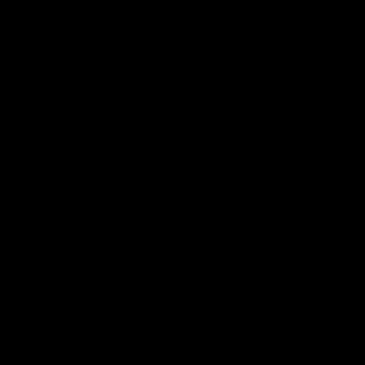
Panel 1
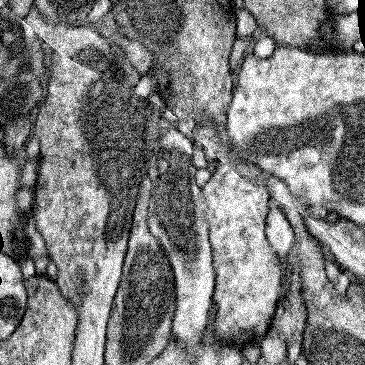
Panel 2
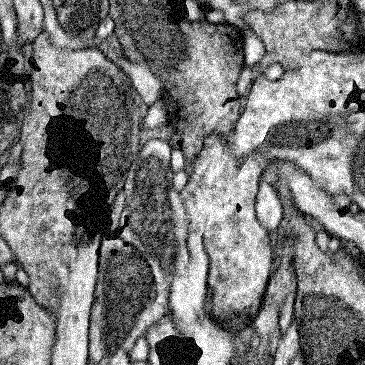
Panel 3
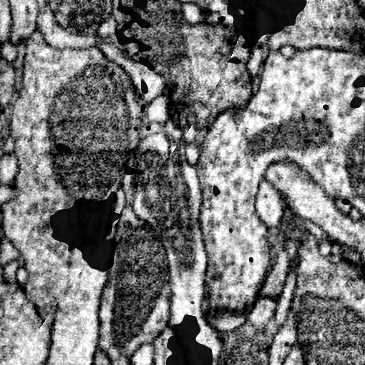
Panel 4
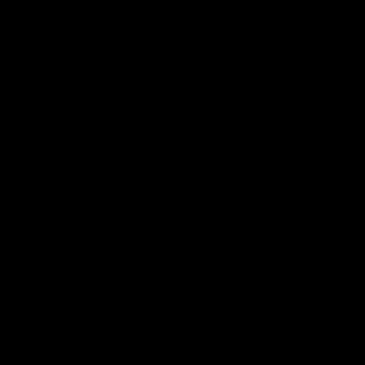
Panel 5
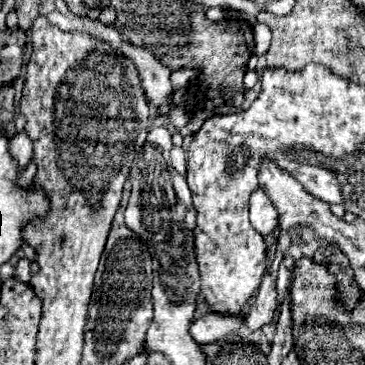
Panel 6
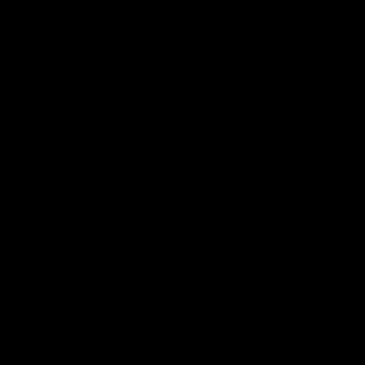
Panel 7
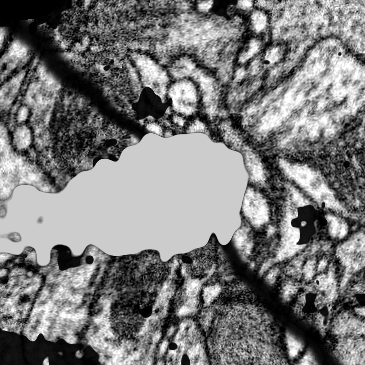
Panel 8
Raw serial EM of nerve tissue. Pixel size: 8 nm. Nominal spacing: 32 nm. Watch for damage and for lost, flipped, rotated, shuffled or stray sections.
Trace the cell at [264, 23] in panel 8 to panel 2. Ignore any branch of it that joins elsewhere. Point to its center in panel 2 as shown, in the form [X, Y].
[247, 25]

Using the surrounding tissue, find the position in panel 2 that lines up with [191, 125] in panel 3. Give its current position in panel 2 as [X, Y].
[184, 99]

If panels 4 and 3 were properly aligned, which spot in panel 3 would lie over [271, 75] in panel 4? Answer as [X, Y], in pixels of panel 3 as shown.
[258, 96]

